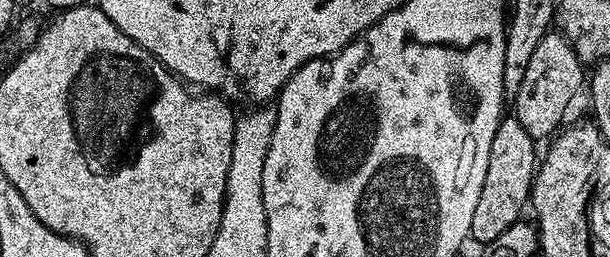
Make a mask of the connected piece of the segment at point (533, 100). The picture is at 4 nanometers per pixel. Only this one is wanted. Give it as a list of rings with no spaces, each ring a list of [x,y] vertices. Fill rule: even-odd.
[[[549,32],[543,37],[541,44],[537,44],[532,58],[529,59],[525,77],[521,80],[521,88],[513,95],[513,102],[515,102],[513,117],[521,124],[521,128],[525,128],[525,132],[529,132],[531,138],[536,140],[550,139],[564,125],[563,117],[566,116],[567,109],[570,108],[571,101],[575,98],[575,93],[579,89],[581,91],[584,89],[585,72],[583,76],[583,70],[585,70],[584,63],[579,61],[577,52],[573,52],[573,48],[564,40],[562,34]]]

